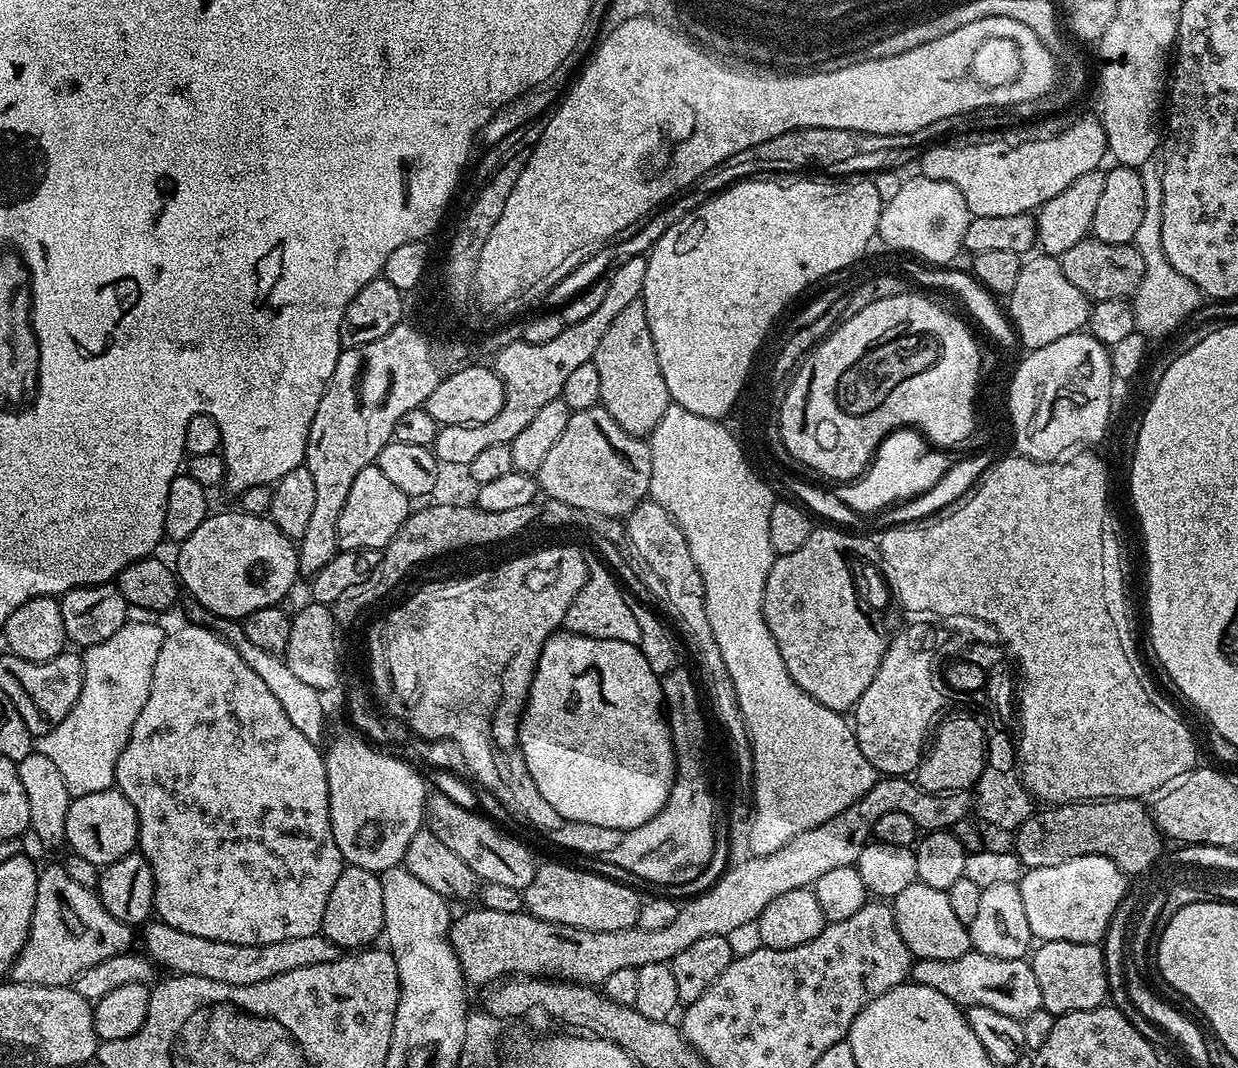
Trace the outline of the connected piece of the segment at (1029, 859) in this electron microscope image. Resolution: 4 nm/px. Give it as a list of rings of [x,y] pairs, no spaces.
[[[1136,798],[1114,800],[1081,800],[1075,804],[1045,807],[1045,812],[1033,811],[1032,816],[1014,833],[1016,857],[1025,869],[1038,866],[1058,866],[1070,858],[1098,854],[1110,858],[1129,877],[1144,872],[1161,859],[1162,833],[1156,827],[1152,813]]]

